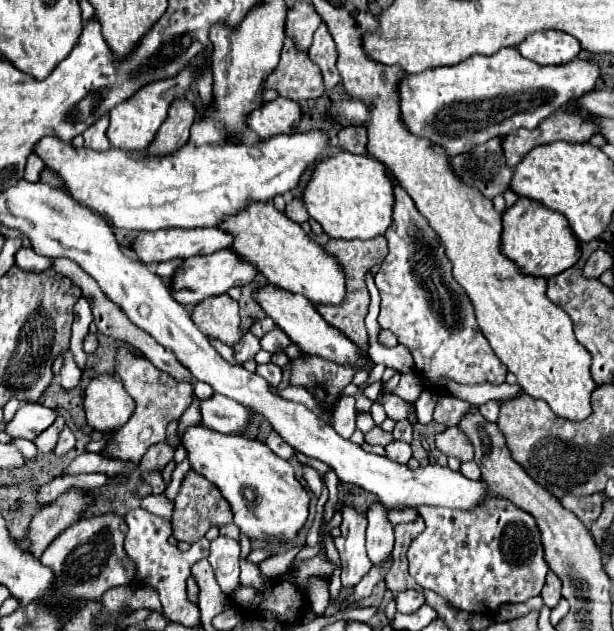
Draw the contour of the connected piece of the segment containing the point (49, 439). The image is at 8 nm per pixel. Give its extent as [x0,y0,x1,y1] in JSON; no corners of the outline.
[34,412,64,454]

